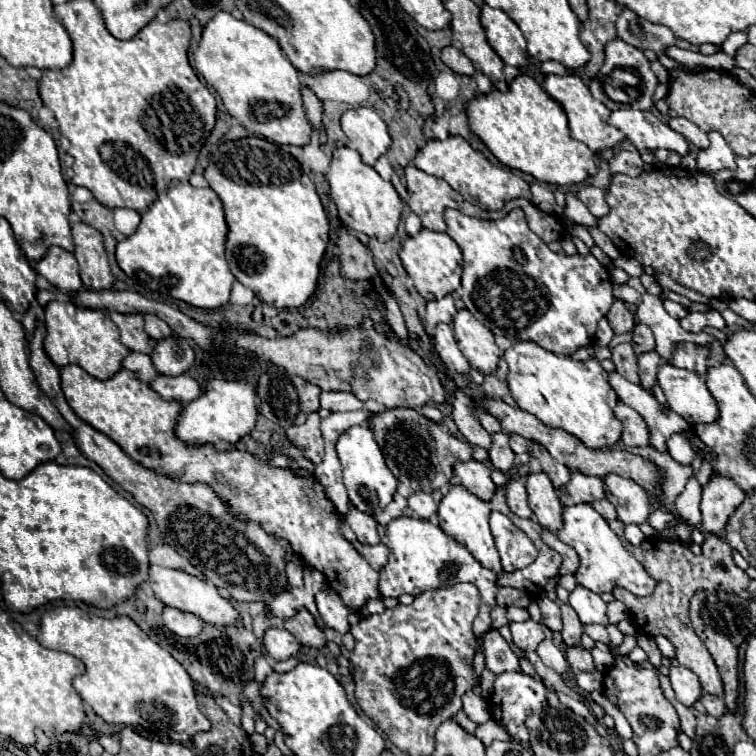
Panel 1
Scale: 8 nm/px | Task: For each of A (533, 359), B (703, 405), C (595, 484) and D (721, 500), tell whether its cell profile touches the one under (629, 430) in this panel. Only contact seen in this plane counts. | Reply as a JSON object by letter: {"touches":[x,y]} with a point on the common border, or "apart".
{"A":{"touches":[618,419]},"B":"apart","C":"apart","D":"apart"}

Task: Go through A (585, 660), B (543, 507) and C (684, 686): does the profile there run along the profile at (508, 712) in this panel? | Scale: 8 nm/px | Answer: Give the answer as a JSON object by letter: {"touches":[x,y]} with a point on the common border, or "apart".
{"A":"apart","B":"apart","C":"apart"}

